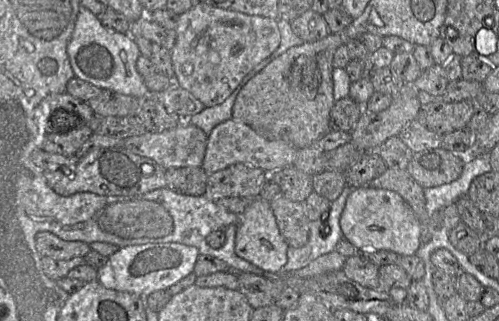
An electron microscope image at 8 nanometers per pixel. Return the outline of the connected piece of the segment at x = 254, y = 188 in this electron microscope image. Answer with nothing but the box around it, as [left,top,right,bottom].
[206,164,269,199]

